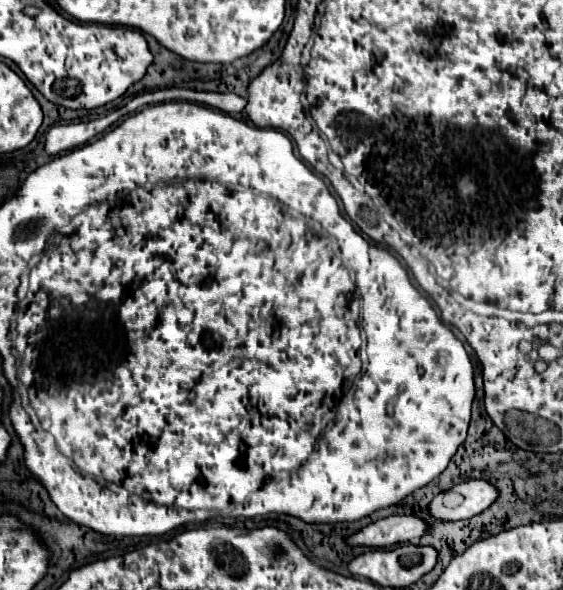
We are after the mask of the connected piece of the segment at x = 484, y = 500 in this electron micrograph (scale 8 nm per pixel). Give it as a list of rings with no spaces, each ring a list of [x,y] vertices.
[[[469,480],[453,486],[447,492],[437,494],[427,506],[427,512],[441,522],[467,520],[489,508],[495,498],[497,490],[489,482]]]

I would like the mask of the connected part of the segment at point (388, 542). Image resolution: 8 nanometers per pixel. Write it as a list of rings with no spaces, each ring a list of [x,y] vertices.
[[[389,516],[377,520],[363,530],[347,538],[349,546],[369,546],[369,548],[387,548],[395,544],[415,542],[427,530],[427,524],[415,516]]]

